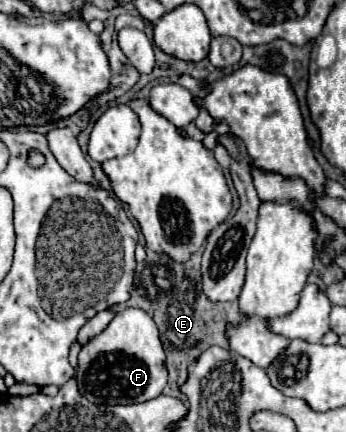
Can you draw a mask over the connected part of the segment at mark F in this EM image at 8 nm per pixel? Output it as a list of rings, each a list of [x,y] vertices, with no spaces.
[[[125,309],[117,313],[109,327],[81,349],[77,383],[81,395],[91,403],[131,405],[161,395],[167,385],[167,367],[165,351],[153,319],[149,319],[141,309]]]

